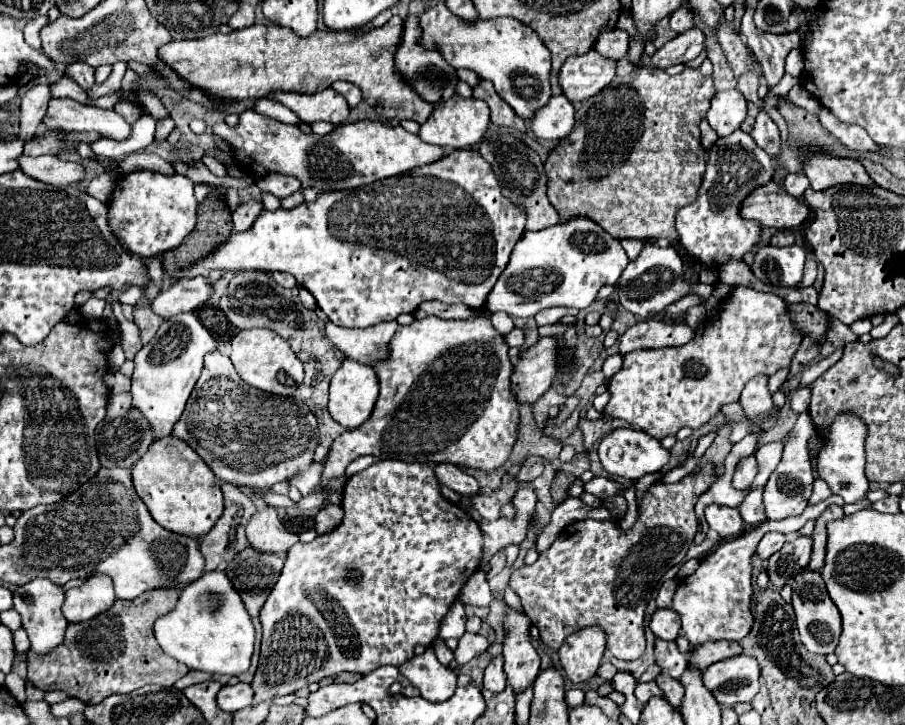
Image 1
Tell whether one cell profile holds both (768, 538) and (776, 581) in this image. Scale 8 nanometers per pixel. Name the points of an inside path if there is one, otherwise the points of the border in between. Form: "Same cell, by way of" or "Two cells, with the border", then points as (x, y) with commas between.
Two cells, with the border (766, 562), (766, 560), (769, 559), (769, 557), (772, 557), (775, 553), (777, 553), (779, 549), (782, 549), (783, 545), (790, 539)

